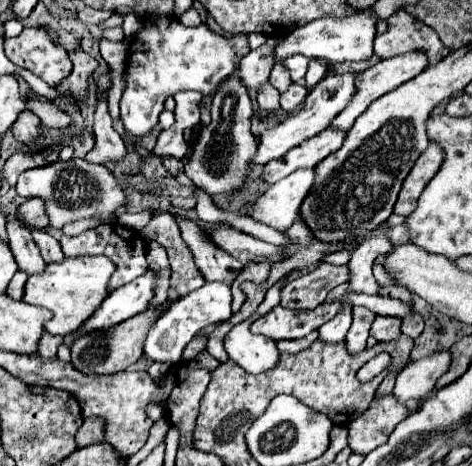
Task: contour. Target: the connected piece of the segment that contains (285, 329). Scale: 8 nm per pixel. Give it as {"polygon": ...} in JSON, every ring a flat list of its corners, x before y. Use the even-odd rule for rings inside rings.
{"polygon":[[338,301,323,303,314,310,286,310,282,306,274,306,268,314,260,316,252,322,252,334,264,334,272,340,296,340,304,338,310,332,318,330,324,322,334,318,334,314,342,308]]}

